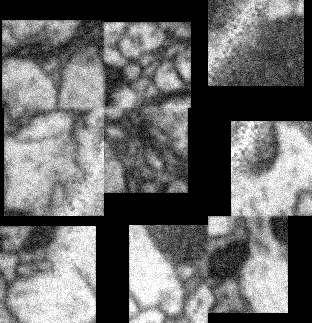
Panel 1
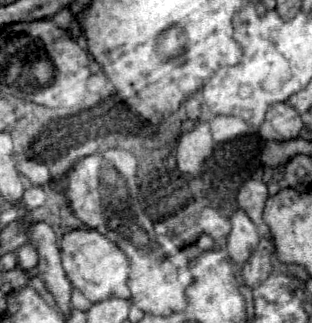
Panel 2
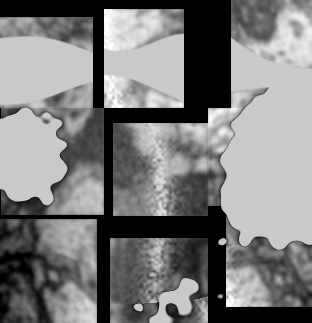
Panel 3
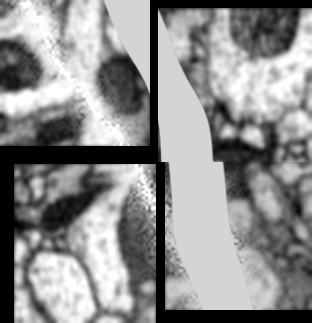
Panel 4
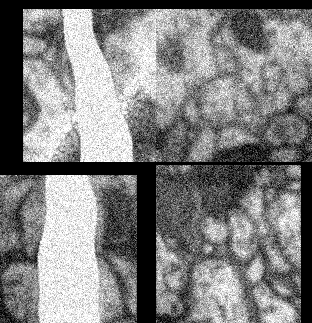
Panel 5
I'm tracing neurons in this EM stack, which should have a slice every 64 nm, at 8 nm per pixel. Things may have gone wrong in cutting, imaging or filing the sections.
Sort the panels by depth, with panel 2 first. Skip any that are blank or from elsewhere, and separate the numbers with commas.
2, 5, 3, 1, 4

